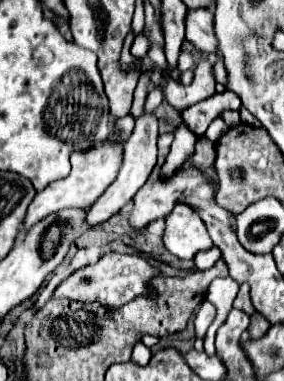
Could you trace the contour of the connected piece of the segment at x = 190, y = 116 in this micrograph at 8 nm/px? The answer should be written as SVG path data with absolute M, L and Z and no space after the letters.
M224 91L224 93L216 93L210 99L204 99L196 105L190 105L186 109L180 111L182 121L186 123L186 127L198 137L202 139L208 125L222 113L222 111L240 111L242 103L238 99L238 95L234 95L232 91Z

